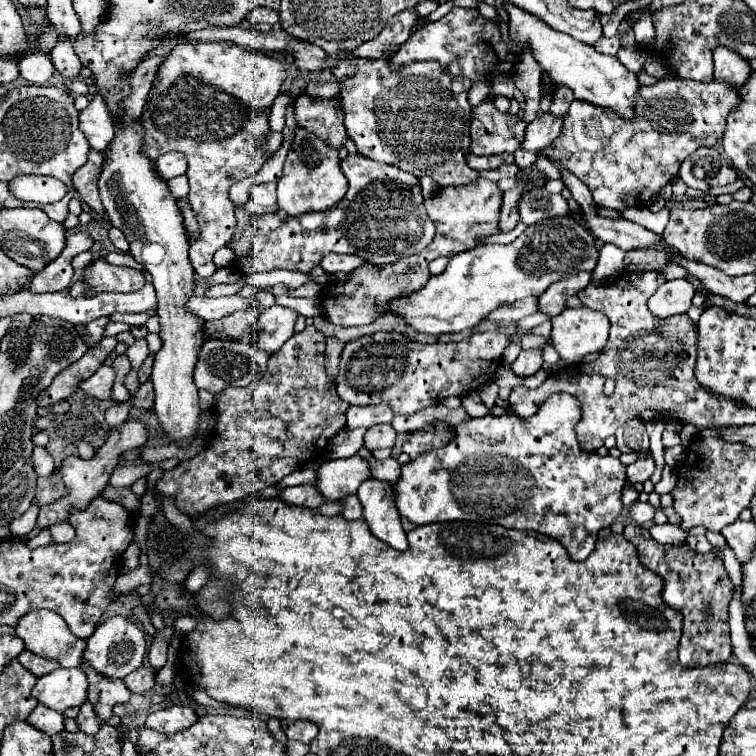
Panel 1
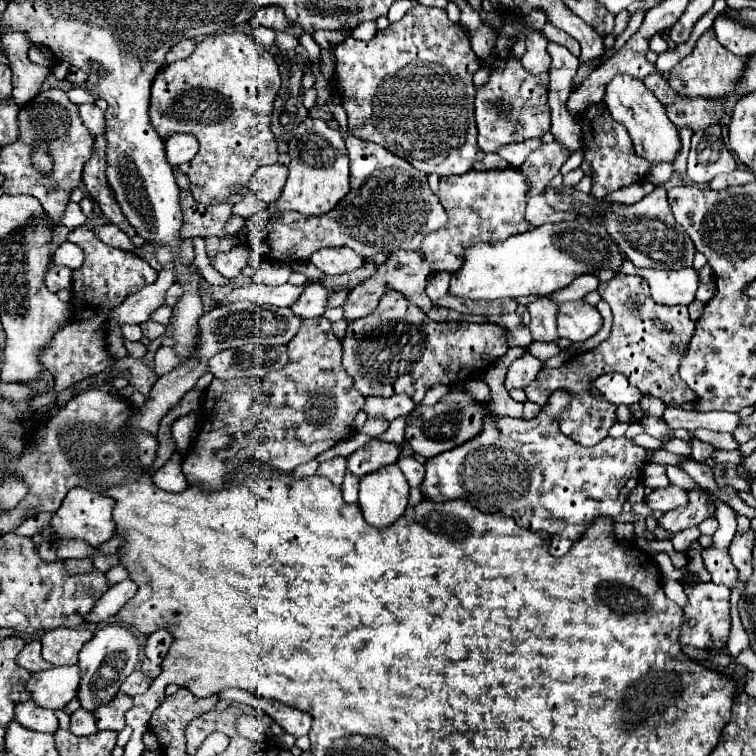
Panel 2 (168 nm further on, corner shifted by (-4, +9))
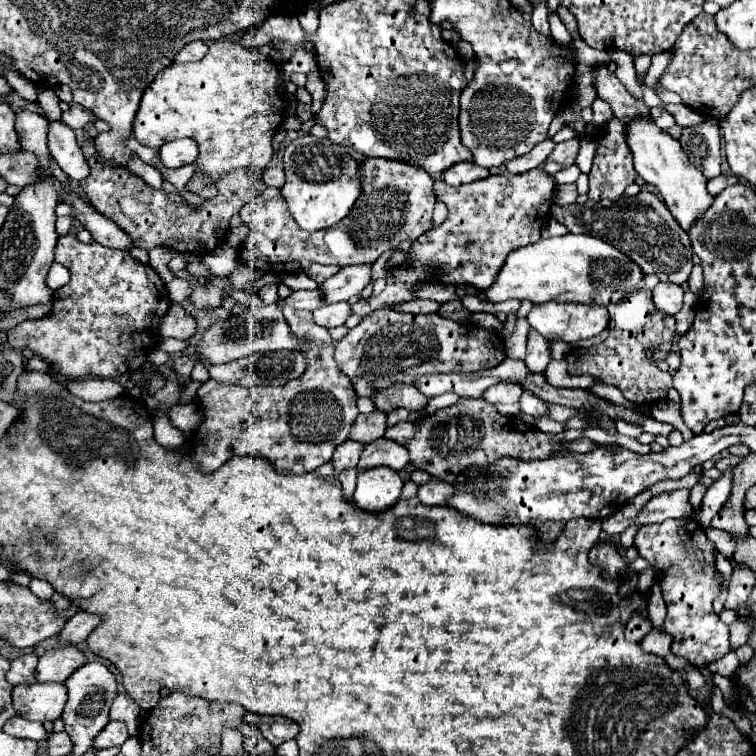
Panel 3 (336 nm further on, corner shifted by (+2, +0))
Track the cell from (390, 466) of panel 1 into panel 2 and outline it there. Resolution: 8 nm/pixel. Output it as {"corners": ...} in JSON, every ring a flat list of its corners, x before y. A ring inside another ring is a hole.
{"corners":[[399,457,397,465,407,475,407,481,409,481,411,487,421,487,423,473,425,473,425,465,417,463,413,457]]}

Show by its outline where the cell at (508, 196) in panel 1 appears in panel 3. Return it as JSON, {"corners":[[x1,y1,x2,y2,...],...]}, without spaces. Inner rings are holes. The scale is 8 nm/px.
{"corners":[[577,138,561,142,561,144,555,146,555,150,549,154,549,158,541,164,541,168,547,174,555,174,563,168,569,168,569,166,573,166,577,152,579,152,579,140]]}

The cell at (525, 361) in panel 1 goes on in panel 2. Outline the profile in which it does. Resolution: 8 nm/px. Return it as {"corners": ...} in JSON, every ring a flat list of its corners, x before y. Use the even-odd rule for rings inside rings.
{"corners":[[525,353,523,357,519,357,517,361,511,363,509,371,507,371,507,377,505,377,505,389,523,389,527,387,535,375,539,373,541,369,541,361,535,359,533,355]]}

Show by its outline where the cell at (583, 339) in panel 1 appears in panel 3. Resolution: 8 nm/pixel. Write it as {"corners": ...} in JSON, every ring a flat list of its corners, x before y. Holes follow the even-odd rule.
{"corners":[[545,302,533,306,527,316,531,328,539,330,549,340,579,342,597,336,609,324,609,314,605,306,585,306,585,304,559,304]]}

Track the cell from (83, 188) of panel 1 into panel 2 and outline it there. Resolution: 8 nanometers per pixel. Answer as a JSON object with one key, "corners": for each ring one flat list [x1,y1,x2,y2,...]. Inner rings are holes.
{"corners":[[95,137,93,155,89,163,83,169,83,183,89,191,89,195,99,203,103,215,115,223,119,229,123,229,129,237,135,237,135,229,131,229,131,223,123,217,123,211,119,209,119,203,115,201,115,195,111,193,105,177,105,137]]}

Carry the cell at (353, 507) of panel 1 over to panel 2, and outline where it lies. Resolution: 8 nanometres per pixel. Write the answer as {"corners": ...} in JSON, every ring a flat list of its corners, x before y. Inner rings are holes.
{"corners":[[347,471,343,481,343,499,347,503,357,503,357,489,359,489,359,477]]}

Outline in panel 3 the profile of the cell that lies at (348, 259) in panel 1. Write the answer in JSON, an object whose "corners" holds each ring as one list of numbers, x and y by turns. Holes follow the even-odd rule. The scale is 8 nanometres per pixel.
{"corners":[[313,264,313,266,309,266,309,268,305,270,305,274,307,274,309,278,313,278,317,284,325,282,327,278,331,278,331,276,337,274,337,272,339,272,339,268,337,268,335,264]]}

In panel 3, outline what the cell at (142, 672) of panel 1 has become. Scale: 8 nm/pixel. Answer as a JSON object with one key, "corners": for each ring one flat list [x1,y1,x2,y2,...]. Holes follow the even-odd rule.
{"corners":[[119,694,111,706,109,716,113,720,123,720,129,728,129,734,137,734,137,718,139,718,139,704,129,696,129,694]]}

